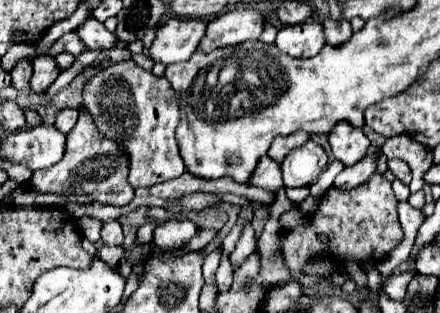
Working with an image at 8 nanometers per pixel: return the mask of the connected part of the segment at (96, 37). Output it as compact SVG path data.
M95 17L85 19L79 27L77 27L77 35L81 35L81 41L85 43L85 47L89 49L97 49L97 47L113 47L115 45L115 35L109 33L105 29L105 25L101 21L97 21Z

